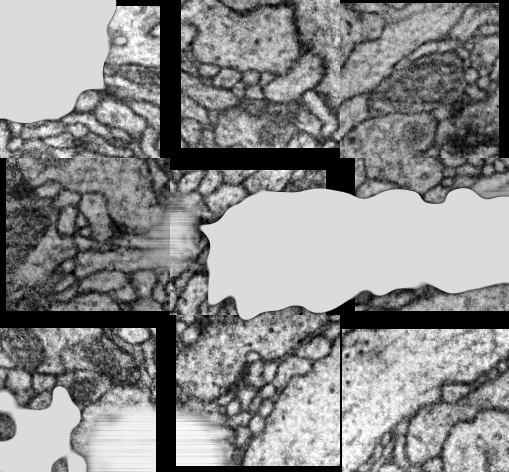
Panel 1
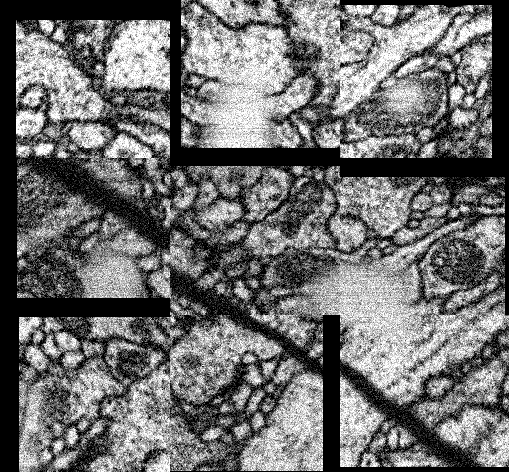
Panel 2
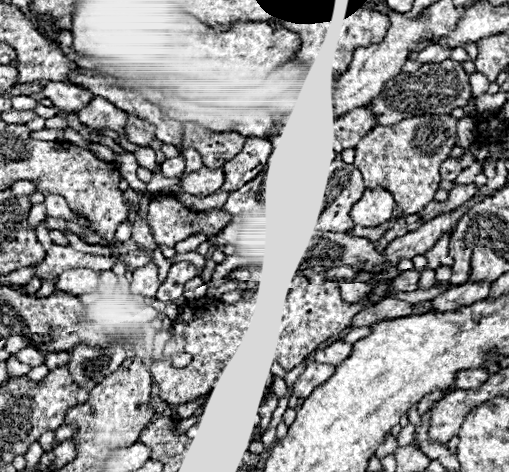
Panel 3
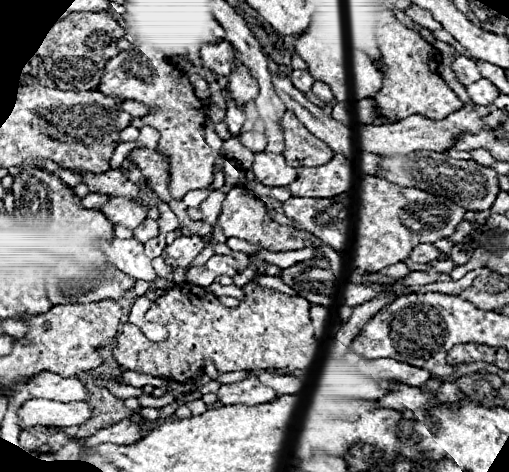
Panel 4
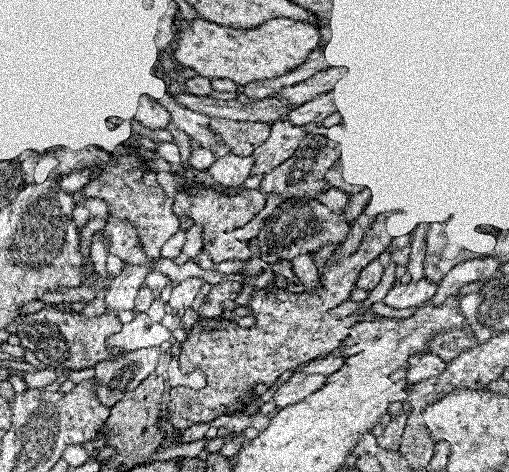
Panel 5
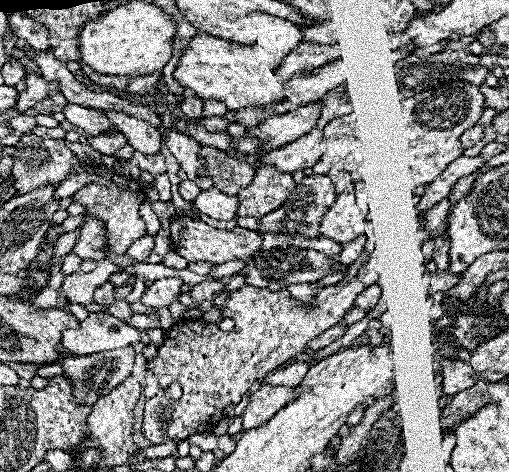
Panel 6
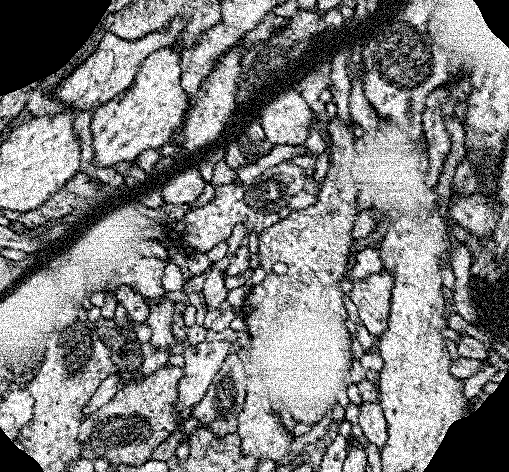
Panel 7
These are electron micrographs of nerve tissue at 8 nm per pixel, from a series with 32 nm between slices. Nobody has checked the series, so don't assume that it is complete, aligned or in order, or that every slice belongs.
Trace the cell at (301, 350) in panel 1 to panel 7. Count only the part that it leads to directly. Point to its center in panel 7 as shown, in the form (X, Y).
(370, 260)

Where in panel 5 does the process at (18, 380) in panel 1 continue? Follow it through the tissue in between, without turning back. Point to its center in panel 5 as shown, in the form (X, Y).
(35, 380)

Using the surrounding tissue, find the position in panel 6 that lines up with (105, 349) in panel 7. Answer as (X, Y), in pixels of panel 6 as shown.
(32, 251)

